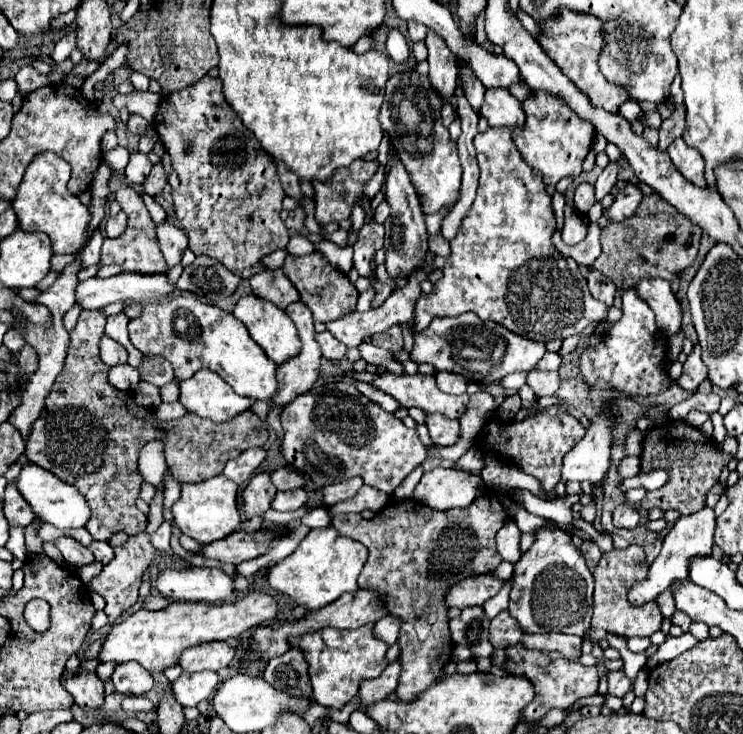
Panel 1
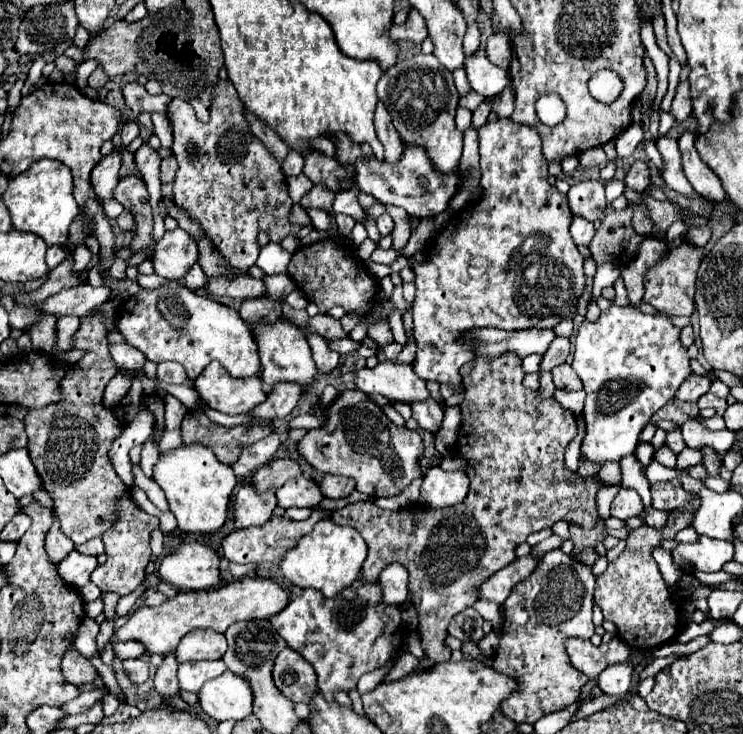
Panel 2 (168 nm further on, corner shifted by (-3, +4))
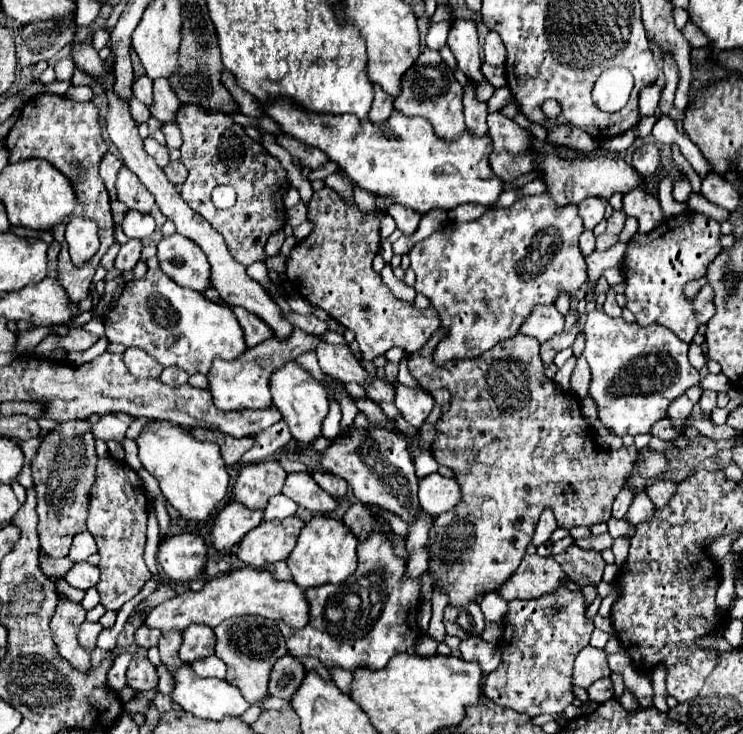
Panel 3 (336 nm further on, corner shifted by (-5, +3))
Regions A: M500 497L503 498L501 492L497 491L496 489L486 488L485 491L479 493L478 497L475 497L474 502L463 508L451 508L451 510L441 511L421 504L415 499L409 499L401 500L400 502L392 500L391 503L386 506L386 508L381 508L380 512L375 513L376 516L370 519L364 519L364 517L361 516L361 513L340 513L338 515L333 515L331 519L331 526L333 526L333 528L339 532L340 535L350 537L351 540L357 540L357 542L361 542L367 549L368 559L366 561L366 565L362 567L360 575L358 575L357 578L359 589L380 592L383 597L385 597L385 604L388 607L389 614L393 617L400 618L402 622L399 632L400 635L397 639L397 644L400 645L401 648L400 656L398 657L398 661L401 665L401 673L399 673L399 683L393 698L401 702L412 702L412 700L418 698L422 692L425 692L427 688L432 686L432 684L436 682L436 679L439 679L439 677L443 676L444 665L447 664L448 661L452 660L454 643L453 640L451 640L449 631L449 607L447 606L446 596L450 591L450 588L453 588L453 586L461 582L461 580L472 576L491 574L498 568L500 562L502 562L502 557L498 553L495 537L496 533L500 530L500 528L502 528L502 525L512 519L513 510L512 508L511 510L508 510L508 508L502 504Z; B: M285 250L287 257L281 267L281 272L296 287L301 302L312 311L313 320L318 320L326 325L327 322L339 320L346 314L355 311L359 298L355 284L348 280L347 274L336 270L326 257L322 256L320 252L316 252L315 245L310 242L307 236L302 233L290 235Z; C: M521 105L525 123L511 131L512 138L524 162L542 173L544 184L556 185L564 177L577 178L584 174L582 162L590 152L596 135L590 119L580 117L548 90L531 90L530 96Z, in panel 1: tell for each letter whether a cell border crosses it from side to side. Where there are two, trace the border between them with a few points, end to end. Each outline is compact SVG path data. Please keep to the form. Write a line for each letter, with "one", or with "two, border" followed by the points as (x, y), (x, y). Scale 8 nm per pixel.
A: one
B: two, border (314, 251), (306, 255), (287, 255)
C: one

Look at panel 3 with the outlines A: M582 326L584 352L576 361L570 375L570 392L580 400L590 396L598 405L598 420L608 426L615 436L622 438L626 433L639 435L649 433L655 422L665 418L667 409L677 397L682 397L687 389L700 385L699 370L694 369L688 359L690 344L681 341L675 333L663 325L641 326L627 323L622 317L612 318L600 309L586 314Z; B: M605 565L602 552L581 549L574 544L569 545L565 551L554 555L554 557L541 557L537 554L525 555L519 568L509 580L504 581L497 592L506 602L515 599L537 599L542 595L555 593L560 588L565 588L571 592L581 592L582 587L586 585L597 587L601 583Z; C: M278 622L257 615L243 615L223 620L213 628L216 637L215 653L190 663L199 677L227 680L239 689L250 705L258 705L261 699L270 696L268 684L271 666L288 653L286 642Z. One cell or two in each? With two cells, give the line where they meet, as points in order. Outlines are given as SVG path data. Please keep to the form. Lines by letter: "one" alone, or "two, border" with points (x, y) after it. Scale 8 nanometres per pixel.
A: two, border (581, 356), (586, 360), (591, 375), (587, 389), (588, 395)
B: two, border (554, 557), (560, 568), (581, 587)
C: two, border (214, 655), (224, 662), (225, 679)

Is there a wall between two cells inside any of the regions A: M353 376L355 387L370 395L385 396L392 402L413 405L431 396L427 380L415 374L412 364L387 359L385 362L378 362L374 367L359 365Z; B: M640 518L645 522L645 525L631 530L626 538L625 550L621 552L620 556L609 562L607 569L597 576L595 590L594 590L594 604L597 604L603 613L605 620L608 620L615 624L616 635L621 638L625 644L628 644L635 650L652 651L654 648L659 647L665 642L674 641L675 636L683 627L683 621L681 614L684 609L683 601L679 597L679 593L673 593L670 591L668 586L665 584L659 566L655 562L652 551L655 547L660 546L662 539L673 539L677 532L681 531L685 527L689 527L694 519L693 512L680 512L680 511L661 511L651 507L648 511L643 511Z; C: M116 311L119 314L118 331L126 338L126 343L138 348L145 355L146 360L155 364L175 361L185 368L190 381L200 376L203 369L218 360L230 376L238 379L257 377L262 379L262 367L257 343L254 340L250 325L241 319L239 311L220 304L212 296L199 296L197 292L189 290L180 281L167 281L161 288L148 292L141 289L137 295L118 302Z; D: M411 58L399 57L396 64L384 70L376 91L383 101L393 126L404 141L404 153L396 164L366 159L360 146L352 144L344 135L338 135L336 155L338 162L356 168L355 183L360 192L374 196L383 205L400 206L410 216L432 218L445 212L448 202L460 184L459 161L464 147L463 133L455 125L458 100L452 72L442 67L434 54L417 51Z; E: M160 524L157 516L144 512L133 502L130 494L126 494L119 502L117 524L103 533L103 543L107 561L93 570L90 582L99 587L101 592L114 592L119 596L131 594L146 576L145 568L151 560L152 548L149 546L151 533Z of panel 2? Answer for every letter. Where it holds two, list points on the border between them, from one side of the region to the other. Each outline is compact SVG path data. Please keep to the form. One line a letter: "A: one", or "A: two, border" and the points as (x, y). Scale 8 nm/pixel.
A: one
B: two, border (669, 512), (666, 523), (661, 528), (645, 525)
C: one
D: two, border (404, 145), (418, 145), (424, 151), (436, 171), (441, 173), (457, 171)
E: one

